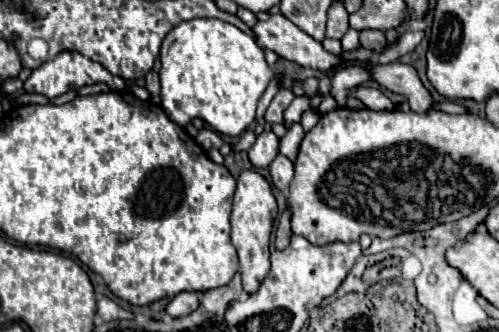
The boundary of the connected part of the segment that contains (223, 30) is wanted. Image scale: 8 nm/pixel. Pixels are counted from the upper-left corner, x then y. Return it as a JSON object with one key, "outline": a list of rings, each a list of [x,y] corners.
{"outline":[[[194,18],[172,28],[162,42],[160,62],[162,108],[168,118],[180,126],[202,118],[226,136],[238,136],[254,122],[256,104],[274,74],[256,40],[218,18]]]}

